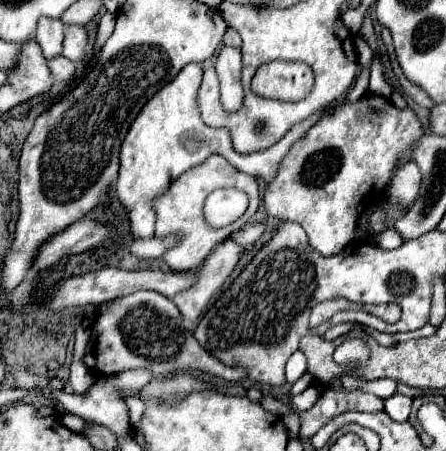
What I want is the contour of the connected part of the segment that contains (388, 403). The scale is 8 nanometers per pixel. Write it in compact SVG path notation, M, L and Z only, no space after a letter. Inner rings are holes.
M395 394L395 396L385 400L385 412L397 422L405 422L409 418L409 412L411 412L411 402L413 400L403 396L403 394Z

